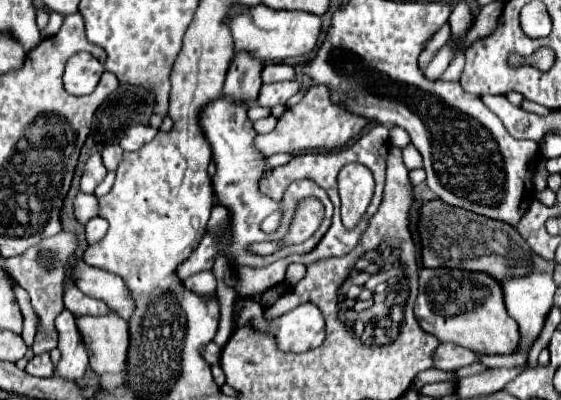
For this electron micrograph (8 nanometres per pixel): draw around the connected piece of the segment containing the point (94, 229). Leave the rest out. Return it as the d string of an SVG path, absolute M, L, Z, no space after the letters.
M93 217L87 225L85 225L85 239L89 245L99 243L107 233L107 221L101 217Z

